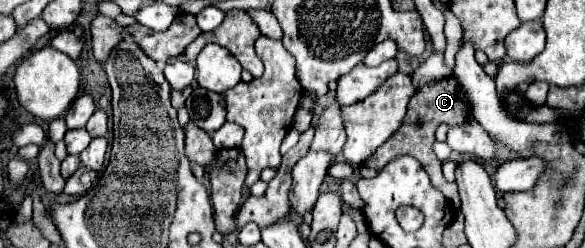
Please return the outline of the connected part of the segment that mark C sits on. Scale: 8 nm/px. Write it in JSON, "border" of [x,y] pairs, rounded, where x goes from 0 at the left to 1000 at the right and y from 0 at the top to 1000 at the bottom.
{"border":[[[771,302],[771,310],[761,310],[761,319],[754,319],[754,327],[726,335],[726,343],[703,391],[685,512],[665,556],[672,577],[672,633],[685,633],[685,625],[703,625],[703,633],[709,633],[709,641],[723,665],[723,681],[733,698],[737,742],[754,770],[762,802],[771,810],[771,823],[779,847],[786,839],[788,823],[783,754],[779,738],[766,734],[761,714],[757,714],[754,649],[750,649],[747,625],[740,617],[740,577],[744,577],[744,528],[747,528],[747,512],[750,512],[754,496],[764,496],[768,512],[781,512],[781,504],[788,504],[788,496],[795,496],[795,488],[802,480],[802,448],[805,448],[802,399],[798,399],[791,351],[781,335],[781,319],[778,319],[774,302]]]}

